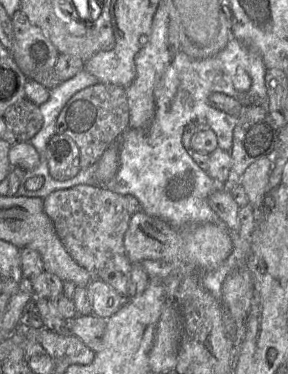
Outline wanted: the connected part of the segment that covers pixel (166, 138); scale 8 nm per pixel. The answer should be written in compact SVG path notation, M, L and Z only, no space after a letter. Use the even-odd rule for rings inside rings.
M234 36L223 50L209 58L193 59L179 51L172 57L154 89L156 112L152 123L147 128L128 127L119 137L120 166L105 187L122 195L135 196L142 211L174 227L192 223L223 223L208 201L209 195L222 188L223 183L213 179L194 161L192 151L184 146L183 131L189 122L205 120L217 135L218 147L231 152L238 115L213 107L209 96L221 92L240 100L244 106L266 104L266 73L262 56ZM237 69L247 71L251 77L249 91L240 92L234 88L233 76Z

